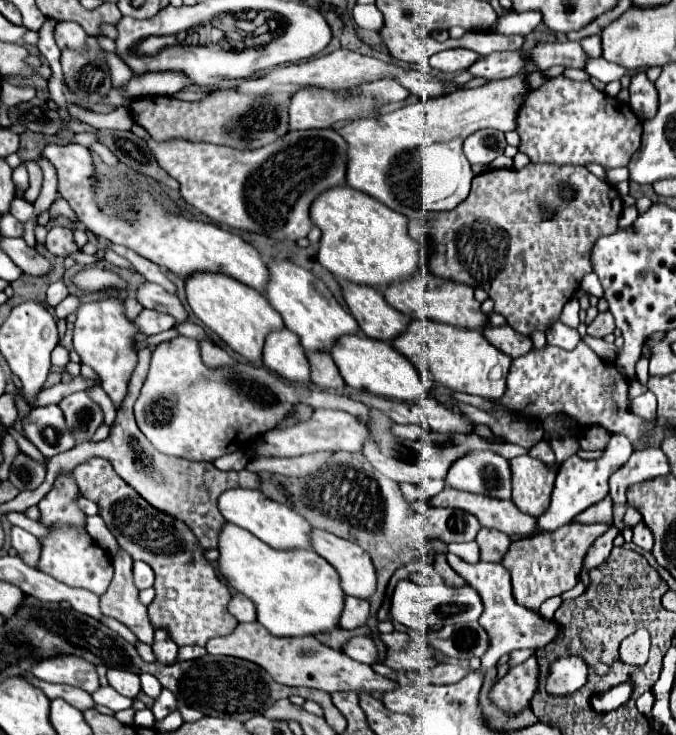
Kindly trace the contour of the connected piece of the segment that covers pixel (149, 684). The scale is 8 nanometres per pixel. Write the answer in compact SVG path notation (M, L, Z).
M143 673L143 675L139 675L141 677L141 685L143 685L143 693L145 695L149 695L149 697L153 697L153 699L157 699L157 695L161 693L161 683L153 677L153 675L147 675L147 673Z

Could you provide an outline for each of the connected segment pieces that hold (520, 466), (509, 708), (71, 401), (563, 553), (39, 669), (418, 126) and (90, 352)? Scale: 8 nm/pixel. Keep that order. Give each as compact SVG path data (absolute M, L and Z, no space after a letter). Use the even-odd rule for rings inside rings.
M529 455L511 459L513 503L527 515L539 517L551 503L555 469Z
M535 655L529 657L525 662L517 667L513 667L513 669L509 669L509 673L491 689L491 693L489 693L489 697L491 697L491 701L499 707L499 709L503 709L505 713L521 713L523 709L527 709L527 707L531 707L531 699L533 699L533 695L537 693L537 687L539 687L539 665L537 665L537 659Z
M83 391L65 397L59 407L65 415L65 425L73 433L77 445L91 441L97 427L103 423L103 411Z
M569 523L569 525L563 525L559 531L545 531L535 537L511 543L503 559L503 567L511 573L515 599L529 609L539 609L545 599L553 595L561 595L563 591L575 587L587 547L601 533L605 533L605 529L607 525Z
M53 657L41 661L39 665L35 665L33 675L41 681L73 685L85 689L87 693L93 693L99 687L95 665L79 657Z
M521 69L513 77L489 81L481 87L459 89L439 99L405 105L393 113L387 113L375 119L351 121L343 129L339 129L339 133L343 133L345 141L349 143L349 169L347 169L349 183L347 185L371 195L373 199L381 201L389 209L403 213L407 217L417 217L417 209L421 211L455 209L455 205L459 205L459 201L467 197L471 179L473 179L471 163L461 151L465 137L485 127L499 129L505 133L517 131L517 115L529 93L531 93L531 87L527 83L527 69Z
M117 297L83 303L77 309L77 319L73 329L73 347L79 353L81 363L89 365L97 373L101 379L101 387L113 399L115 407L119 407L119 401L123 401L133 369L137 367L135 335L139 335L139 329L131 319L127 319L125 305Z

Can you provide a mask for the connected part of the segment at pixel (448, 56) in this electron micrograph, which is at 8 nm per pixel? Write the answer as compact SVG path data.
M447 49L439 51L431 57L431 67L445 73L465 71L467 65L473 65L479 59L477 53L471 53L469 49Z

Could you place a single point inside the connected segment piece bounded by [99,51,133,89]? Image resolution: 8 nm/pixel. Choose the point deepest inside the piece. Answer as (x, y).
(120, 75)

